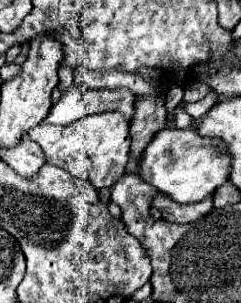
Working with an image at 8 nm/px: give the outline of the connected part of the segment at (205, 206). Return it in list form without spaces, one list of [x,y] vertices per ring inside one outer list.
[[[156,193],[154,199],[152,199],[152,207],[160,209],[164,221],[170,221],[170,223],[192,223],[192,221],[198,221],[200,217],[204,217],[212,209],[212,199],[208,197],[208,199],[200,201],[200,203],[182,205],[182,203],[176,203],[174,199],[170,199],[170,197],[162,195],[162,193]]]

